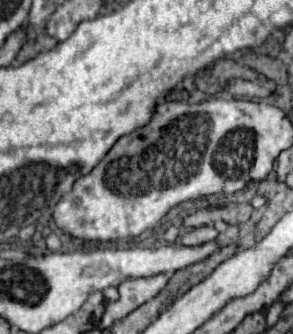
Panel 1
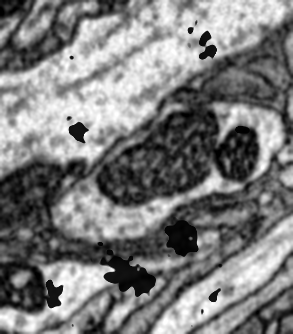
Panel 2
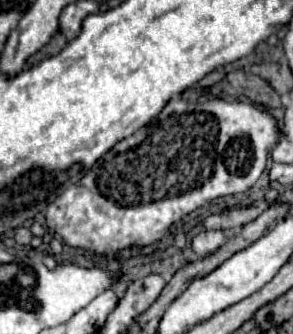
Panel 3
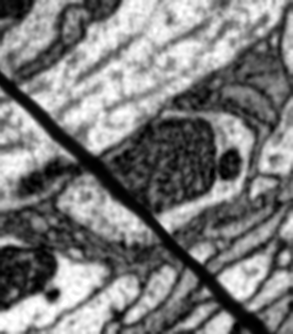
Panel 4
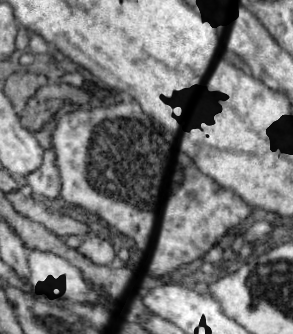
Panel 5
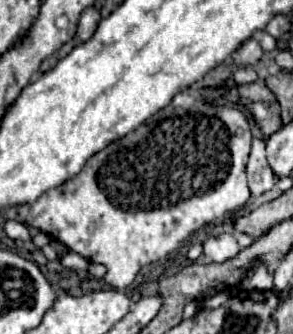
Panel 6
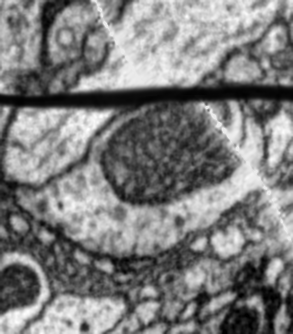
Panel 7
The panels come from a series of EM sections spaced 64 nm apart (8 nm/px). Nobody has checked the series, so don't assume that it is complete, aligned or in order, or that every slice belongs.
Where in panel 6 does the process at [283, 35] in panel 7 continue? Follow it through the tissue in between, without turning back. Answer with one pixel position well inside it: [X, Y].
[279, 26]

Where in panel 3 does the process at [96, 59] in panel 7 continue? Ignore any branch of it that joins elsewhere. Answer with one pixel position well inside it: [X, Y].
[72, 18]

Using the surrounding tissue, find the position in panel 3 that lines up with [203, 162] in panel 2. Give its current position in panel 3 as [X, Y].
[203, 162]

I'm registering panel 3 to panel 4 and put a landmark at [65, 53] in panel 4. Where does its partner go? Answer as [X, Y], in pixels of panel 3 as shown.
[73, 46]

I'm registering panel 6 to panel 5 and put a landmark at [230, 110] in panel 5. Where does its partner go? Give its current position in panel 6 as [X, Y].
[52, 112]

